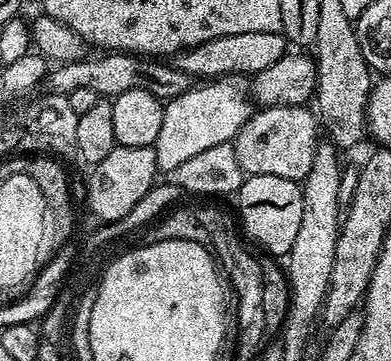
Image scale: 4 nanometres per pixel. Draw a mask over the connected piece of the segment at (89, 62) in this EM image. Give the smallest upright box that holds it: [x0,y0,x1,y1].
[46,52,190,102]

